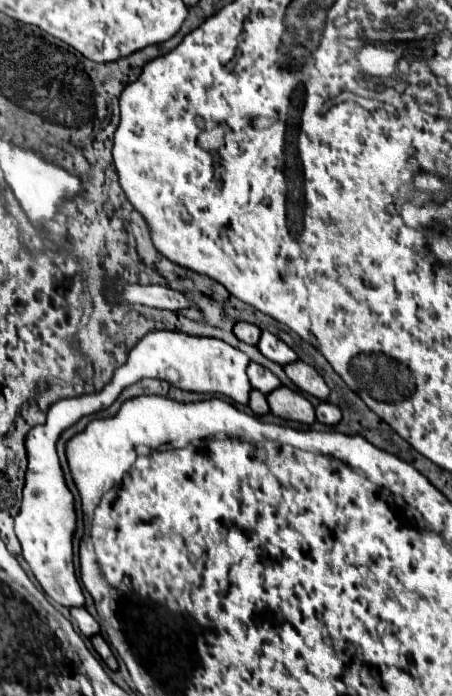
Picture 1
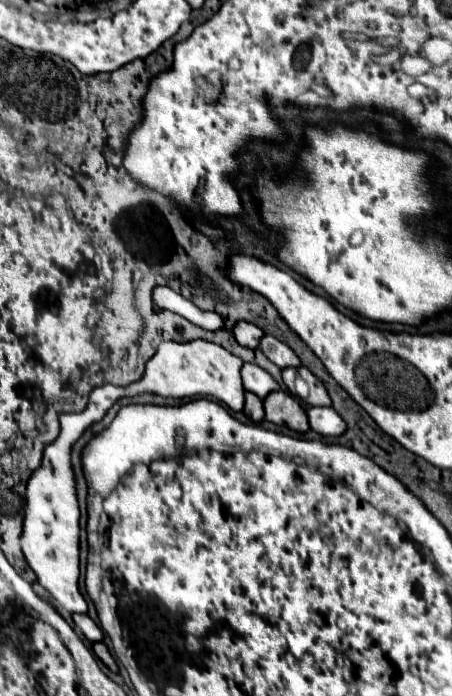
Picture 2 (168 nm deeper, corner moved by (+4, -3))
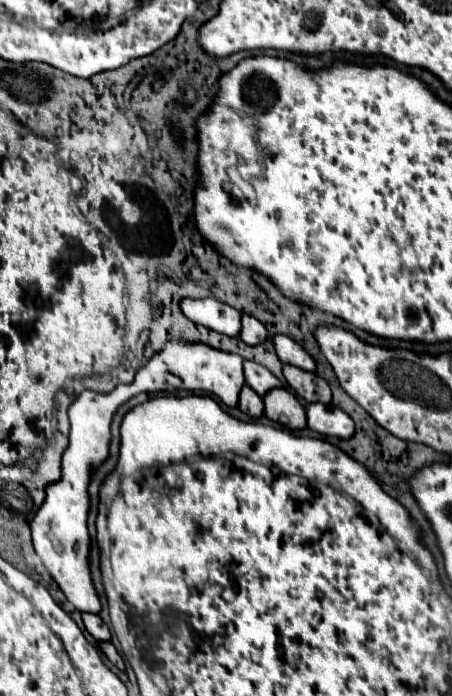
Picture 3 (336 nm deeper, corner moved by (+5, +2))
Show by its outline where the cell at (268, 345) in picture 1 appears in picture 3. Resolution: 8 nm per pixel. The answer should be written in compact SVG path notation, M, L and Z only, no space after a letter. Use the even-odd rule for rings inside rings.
M273 336L273 346L275 346L275 352L279 352L279 360L283 364L293 364L293 366L299 366L303 370L315 370L315 362L313 358L291 338L287 336Z

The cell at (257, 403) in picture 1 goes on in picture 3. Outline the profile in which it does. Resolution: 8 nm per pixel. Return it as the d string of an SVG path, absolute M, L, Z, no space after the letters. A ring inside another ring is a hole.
M243 386L239 394L239 410L249 414L251 418L263 416L263 400L251 386Z

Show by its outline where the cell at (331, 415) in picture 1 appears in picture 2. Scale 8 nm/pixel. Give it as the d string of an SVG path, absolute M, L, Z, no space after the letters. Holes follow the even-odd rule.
M308 407L310 427L322 437L340 437L346 431L344 419L332 407Z

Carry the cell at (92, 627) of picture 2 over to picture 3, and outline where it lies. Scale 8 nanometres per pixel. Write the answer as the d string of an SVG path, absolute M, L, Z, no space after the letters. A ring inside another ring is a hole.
M81 614L83 618L83 624L87 628L87 632L95 638L95 640L109 640L111 638L111 632L109 628L101 622L101 618L97 614Z

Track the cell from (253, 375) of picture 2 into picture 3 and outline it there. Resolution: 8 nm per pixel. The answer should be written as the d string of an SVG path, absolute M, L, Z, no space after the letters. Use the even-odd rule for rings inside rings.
M253 360L245 362L243 370L245 370L245 382L247 382L259 396L267 394L271 388L281 386L281 382L279 382L267 368L255 364Z

